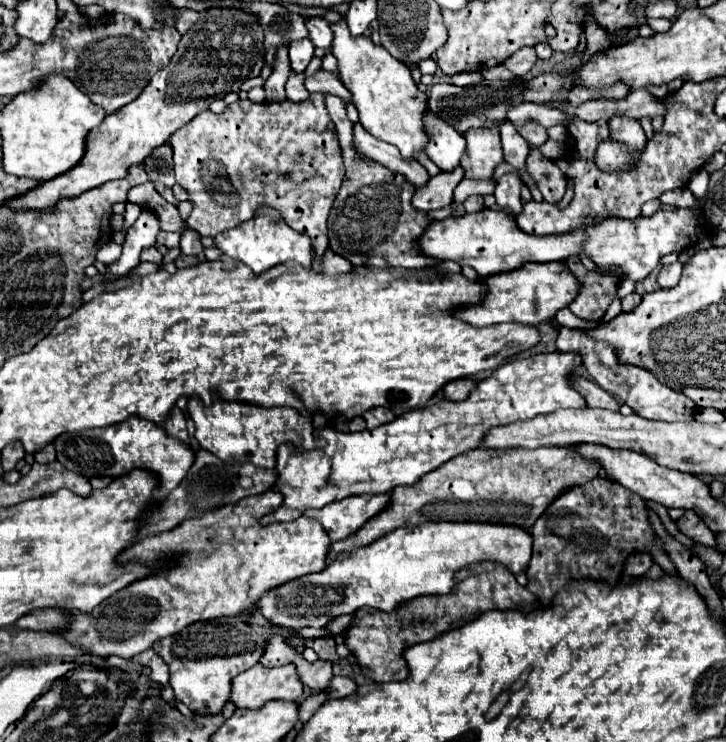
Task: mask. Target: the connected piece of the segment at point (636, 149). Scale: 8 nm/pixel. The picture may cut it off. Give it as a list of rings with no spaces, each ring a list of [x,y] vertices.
[[[616,116],[610,120],[610,140],[600,143],[594,162],[604,172],[628,172],[638,166],[644,146],[646,136],[640,122]]]

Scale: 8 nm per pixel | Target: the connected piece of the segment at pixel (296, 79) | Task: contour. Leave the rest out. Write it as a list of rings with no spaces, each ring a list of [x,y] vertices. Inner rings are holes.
[[[290,74],[286,82],[286,98],[292,102],[300,102],[308,98],[308,90],[304,88],[304,74]]]

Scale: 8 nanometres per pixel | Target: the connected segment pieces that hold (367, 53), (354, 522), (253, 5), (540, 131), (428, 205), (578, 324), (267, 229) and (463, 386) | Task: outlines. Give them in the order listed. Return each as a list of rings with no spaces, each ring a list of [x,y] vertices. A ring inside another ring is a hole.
[[[346,16],[332,26],[334,42],[332,54],[338,60],[338,72],[344,86],[354,96],[354,106],[360,112],[360,124],[374,136],[388,144],[398,146],[404,158],[412,158],[416,150],[424,150],[426,134],[422,130],[422,114],[426,112],[426,94],[418,90],[406,66],[400,66],[382,46],[374,44],[368,36],[352,36]]]
[[[358,494],[358,496],[348,496],[340,502],[326,504],[320,510],[306,510],[304,516],[316,518],[330,534],[332,542],[336,542],[360,530],[370,518],[386,510],[388,504],[390,504],[390,494],[378,494],[378,496]]]
[[[250,2],[242,4],[242,10],[248,10],[260,18],[260,24],[264,26],[266,38],[268,38],[268,50],[266,50],[266,64],[274,62],[274,48],[280,44],[290,44],[292,40],[306,38],[306,26],[304,18],[300,14],[294,14],[278,4],[266,4],[266,2]]]
[[[528,120],[522,128],[518,128],[518,134],[520,134],[522,138],[526,138],[532,146],[536,146],[536,144],[544,144],[544,142],[548,140],[548,132],[546,132],[546,128],[540,126],[540,124],[536,124],[534,120]]]
[[[456,166],[452,172],[440,172],[436,176],[430,176],[428,184],[418,188],[412,204],[418,210],[440,210],[452,202],[452,192],[456,184],[464,178],[462,166]]]
[[[568,307],[559,310],[555,318],[557,319],[558,323],[562,326],[572,328],[572,329],[593,329],[600,324],[600,321],[591,321],[587,322],[577,318]]]
[[[260,208],[256,212],[254,218],[238,224],[236,228],[224,230],[214,238],[214,246],[218,250],[222,250],[224,254],[242,260],[246,266],[250,266],[256,274],[286,262],[286,260],[296,260],[298,264],[302,264],[304,268],[312,268],[312,246],[310,246],[310,238],[306,234],[300,234],[296,230],[292,230],[278,212],[274,212],[272,208]]]
[[[454,380],[450,384],[444,386],[444,400],[450,400],[450,402],[460,402],[464,398],[468,398],[468,394],[472,392],[472,388],[476,386],[476,382],[472,380]]]

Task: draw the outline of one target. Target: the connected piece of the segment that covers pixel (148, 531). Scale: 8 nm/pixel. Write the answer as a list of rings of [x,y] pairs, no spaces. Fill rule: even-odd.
[[[198,450],[196,460],[194,460],[192,468],[188,470],[188,474],[184,476],[184,480],[180,482],[180,486],[174,488],[172,494],[168,494],[166,502],[162,502],[158,508],[150,510],[144,516],[144,524],[140,528],[138,538],[142,540],[144,536],[148,538],[154,534],[172,530],[174,526],[178,526],[186,518],[196,518],[208,510],[220,508],[224,504],[232,504],[232,502],[238,502],[242,498],[262,494],[262,492],[270,490],[274,484],[276,484],[276,470],[258,468],[252,462],[244,462],[244,464],[234,466],[234,462],[224,462],[208,450]]]

